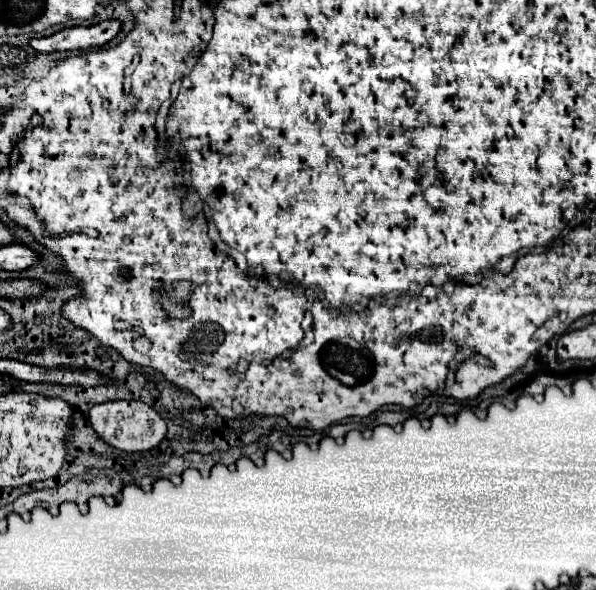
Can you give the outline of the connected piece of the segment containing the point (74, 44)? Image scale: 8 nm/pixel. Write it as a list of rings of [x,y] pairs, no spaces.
[[[105,20],[95,26],[63,28],[51,36],[31,38],[29,44],[37,52],[61,52],[61,50],[91,50],[111,42],[121,30],[121,20]]]

